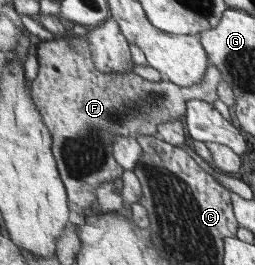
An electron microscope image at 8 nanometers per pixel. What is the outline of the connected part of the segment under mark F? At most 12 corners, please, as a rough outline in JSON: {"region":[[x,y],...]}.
{"region":[[86,36],[43,41],[31,95],[52,132],[71,222],[122,178],[115,136],[159,136],[194,86],[105,73]]}

